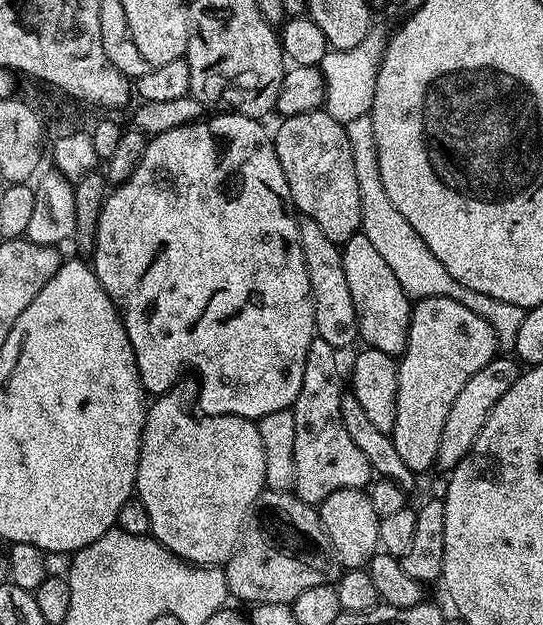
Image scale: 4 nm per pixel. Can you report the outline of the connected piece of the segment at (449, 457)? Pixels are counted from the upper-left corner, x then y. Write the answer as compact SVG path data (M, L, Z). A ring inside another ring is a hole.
M501 357L491 359L488 365L484 365L484 369L480 369L480 373L472 373L472 377L468 377L464 389L460 389L456 401L452 401L452 409L448 409L448 419L444 421L444 429L440 433L438 442L436 463L439 468L457 467L458 462L473 449L474 442L480 437L492 409L496 409L500 397L504 397L504 393L512 389L512 385L519 377L519 364L513 358L510 359L501 359Z

